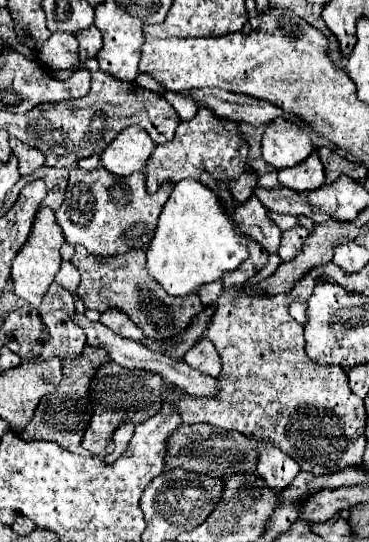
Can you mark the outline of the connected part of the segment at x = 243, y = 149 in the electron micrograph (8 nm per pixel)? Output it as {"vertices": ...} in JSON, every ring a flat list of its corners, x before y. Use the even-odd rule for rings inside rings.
{"vertices":[[200,109,190,121,182,121,176,129,172,141,156,145,154,153,146,165,146,187,150,193,156,193,160,183,172,181,178,183,186,177,198,179,202,171,210,171,216,181,232,181,242,175,248,163,250,145,240,133,240,123,232,119,222,119,210,109]]}

